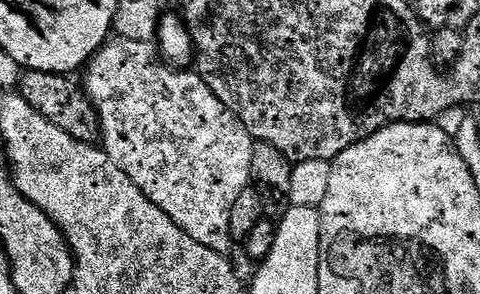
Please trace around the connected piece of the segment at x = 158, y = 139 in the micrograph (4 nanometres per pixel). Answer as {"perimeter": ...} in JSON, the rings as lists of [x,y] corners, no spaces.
{"perimeter":[[[129,38],[108,39],[107,43],[91,58],[86,72],[85,91],[87,97],[91,99],[91,105],[97,109],[99,114],[101,147],[107,157],[121,170],[125,170],[125,174],[129,174],[131,181],[154,204],[161,206],[161,210],[165,210],[165,214],[169,214],[169,218],[173,218],[173,222],[177,222],[177,226],[181,226],[181,230],[185,230],[185,234],[189,234],[189,238],[197,238],[197,242],[201,242],[201,246],[209,246],[224,254],[230,253],[233,241],[229,230],[229,214],[233,214],[233,205],[237,203],[237,197],[240,196],[241,190],[245,190],[251,184],[253,146],[256,141],[252,140],[247,132],[247,127],[223,105],[221,98],[217,98],[217,94],[213,94],[213,90],[209,90],[209,86],[200,78],[198,72],[171,67],[166,60],[160,57],[158,47],[152,42],[133,42]]]}

